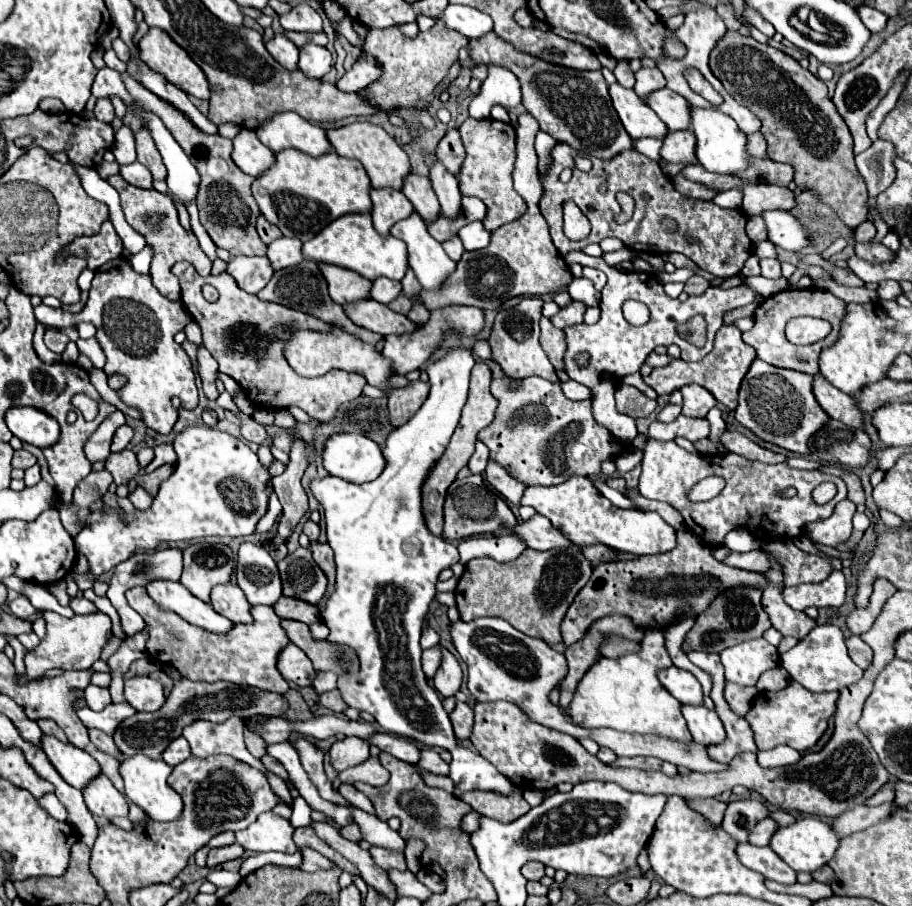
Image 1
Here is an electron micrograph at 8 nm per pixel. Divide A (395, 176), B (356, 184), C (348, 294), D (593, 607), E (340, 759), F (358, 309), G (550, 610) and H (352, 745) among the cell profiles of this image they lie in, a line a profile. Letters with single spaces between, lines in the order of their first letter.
A
B
C
D
E H
F
G

